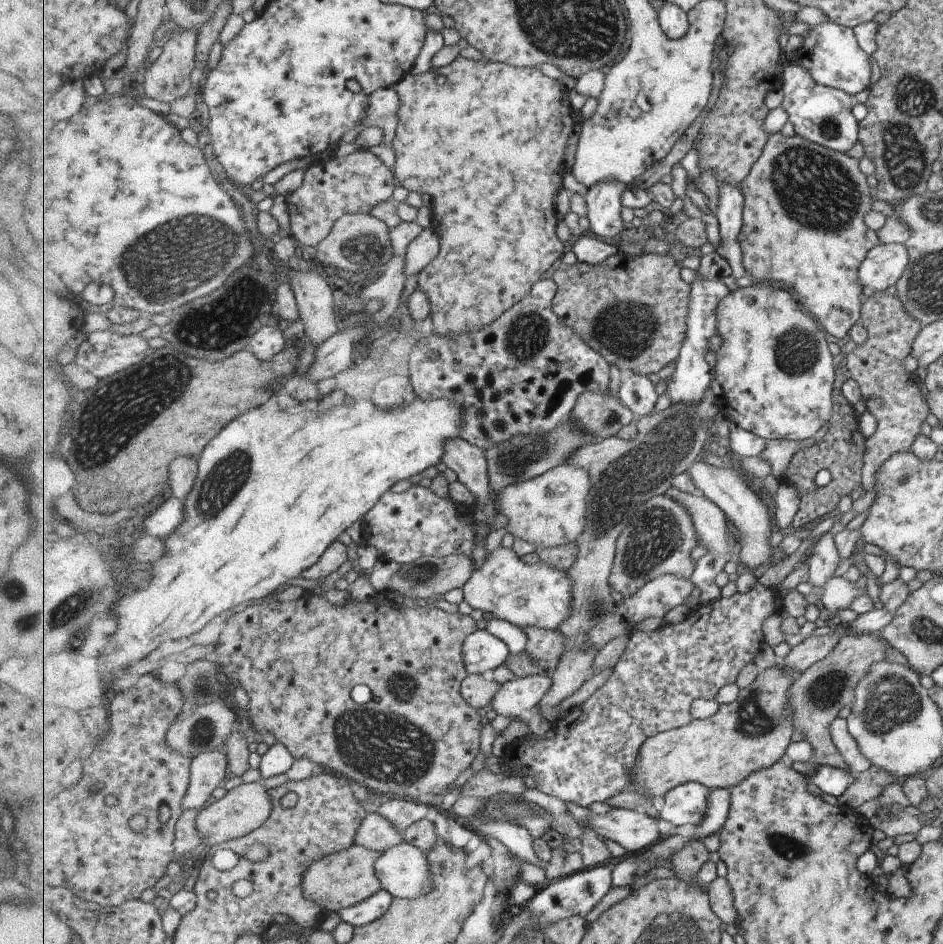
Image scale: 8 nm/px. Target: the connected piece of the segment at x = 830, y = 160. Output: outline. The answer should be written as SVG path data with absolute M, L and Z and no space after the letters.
M778 132L778 134L771 136L769 144L766 146L764 154L762 154L762 159L758 160L753 172L750 172L750 176L746 178L743 190L746 194L746 210L740 242L744 252L744 266L746 266L748 275L788 289L802 304L802 308L820 322L821 328L826 330L826 335L829 335L834 341L843 343L848 338L852 326L860 321L861 312L864 309L865 289L862 288L859 272L861 264L865 261L872 247L872 244L866 238L869 227L864 222L866 214L873 210L872 204L875 195L868 185L867 176L860 172L860 168L858 168L858 160L854 160L854 158L850 158L844 153L835 152L824 146L814 144L814 142L804 140L802 136L797 134L786 136L784 132Z

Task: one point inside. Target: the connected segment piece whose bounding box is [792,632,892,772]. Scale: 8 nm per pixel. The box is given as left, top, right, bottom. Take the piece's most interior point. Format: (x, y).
(828, 686)

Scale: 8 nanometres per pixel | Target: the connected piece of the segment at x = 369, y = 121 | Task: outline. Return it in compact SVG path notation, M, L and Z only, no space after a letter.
M397 87L382 88L373 96L370 112L366 112L364 125L382 128L385 133L383 144L392 146L398 139L402 96Z

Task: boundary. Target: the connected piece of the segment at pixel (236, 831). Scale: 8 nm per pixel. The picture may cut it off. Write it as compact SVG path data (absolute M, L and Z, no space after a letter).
M262 782L244 784L230 791L224 798L202 810L197 826L205 839L204 847L218 847L226 842L253 834L272 817L273 796Z

